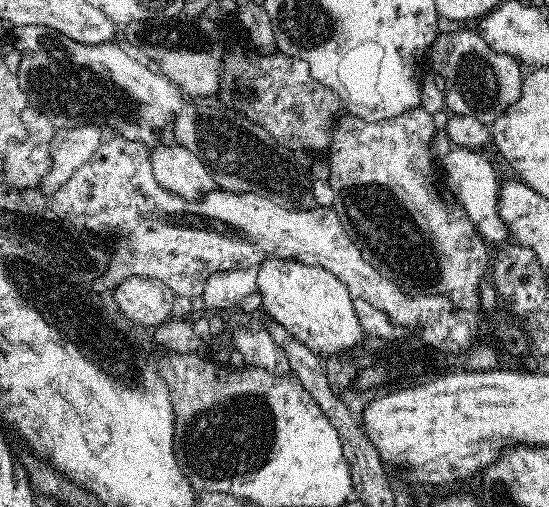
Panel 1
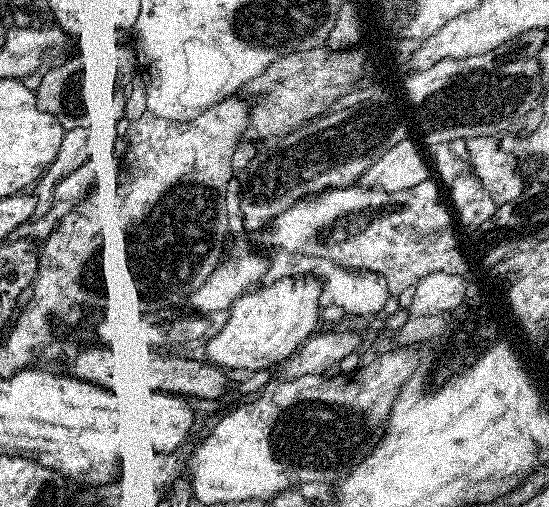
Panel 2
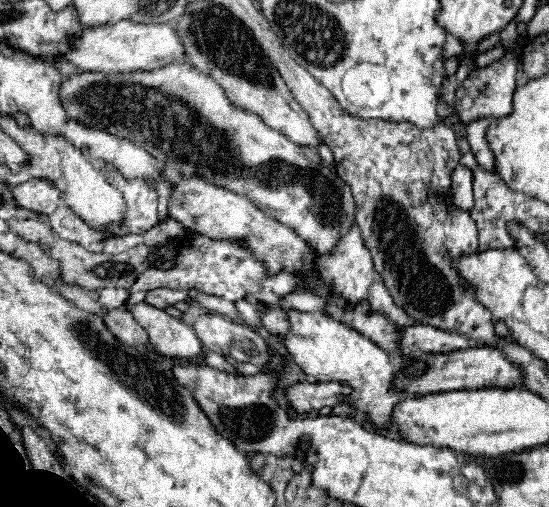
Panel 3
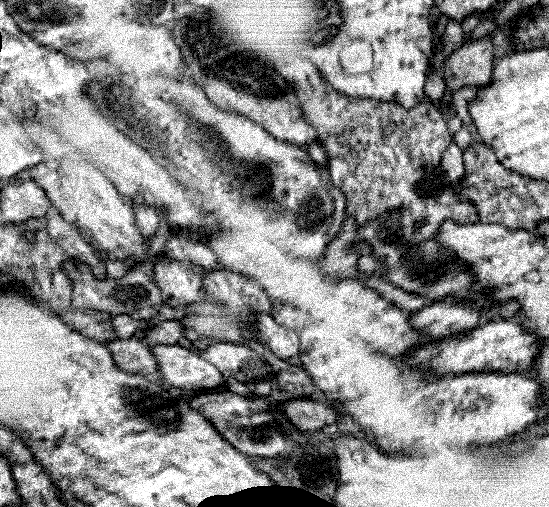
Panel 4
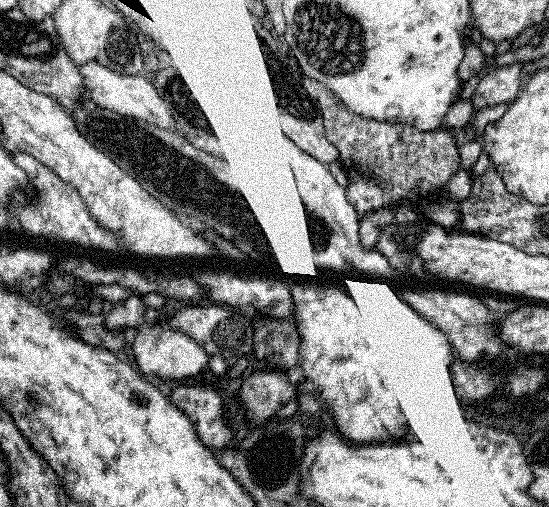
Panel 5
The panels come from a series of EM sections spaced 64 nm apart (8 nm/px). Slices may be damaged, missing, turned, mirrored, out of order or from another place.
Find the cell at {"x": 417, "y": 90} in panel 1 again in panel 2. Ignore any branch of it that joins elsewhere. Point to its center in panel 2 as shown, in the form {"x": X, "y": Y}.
{"x": 191, "y": 46}

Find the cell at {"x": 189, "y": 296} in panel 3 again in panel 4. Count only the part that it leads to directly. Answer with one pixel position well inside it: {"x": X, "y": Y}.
{"x": 168, "y": 332}

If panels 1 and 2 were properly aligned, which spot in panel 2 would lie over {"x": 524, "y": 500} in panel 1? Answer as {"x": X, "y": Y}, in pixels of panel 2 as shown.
{"x": 27, "y": 505}

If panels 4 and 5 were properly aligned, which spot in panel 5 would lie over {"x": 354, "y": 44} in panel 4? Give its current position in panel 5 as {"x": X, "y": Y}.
{"x": 373, "y": 73}

